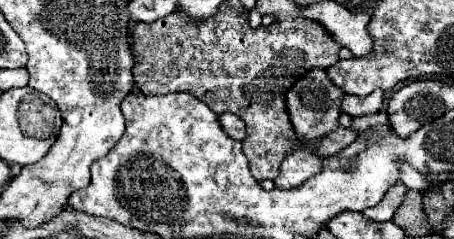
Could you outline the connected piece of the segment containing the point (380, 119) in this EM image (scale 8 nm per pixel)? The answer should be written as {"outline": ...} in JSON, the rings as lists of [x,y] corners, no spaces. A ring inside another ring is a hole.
{"outline":[[[384,111],[374,113],[374,115],[366,115],[366,117],[354,117],[354,121],[352,121],[352,129],[354,129],[358,135],[366,133],[368,129],[380,127],[380,125],[388,125],[388,115],[386,115]]]}

